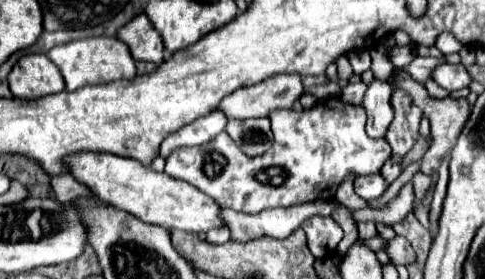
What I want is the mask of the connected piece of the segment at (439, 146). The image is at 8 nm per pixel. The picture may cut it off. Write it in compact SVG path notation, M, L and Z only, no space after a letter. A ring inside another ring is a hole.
M397 71L397 73L393 73L393 83L391 83L391 87L399 87L399 89L403 89L407 95L411 95L411 99L413 99L413 103L419 107L419 109L423 109L423 113L429 117L429 121L431 121L431 147L427 149L427 153L425 153L425 157L421 159L421 171L423 173L427 173L427 175L431 175L431 171L435 171L435 169L439 169L439 159L443 157L443 155L447 155L451 149L453 149L453 145L455 145L455 139L459 137L459 133L463 131L463 127L465 127L465 123L467 123L467 119L469 119L469 103L467 103L467 99L453 99L453 97L447 97L447 99L433 99L429 93L427 93L427 89L425 89L425 85L423 83L419 83L419 81L415 81L409 73L405 73L405 71Z

